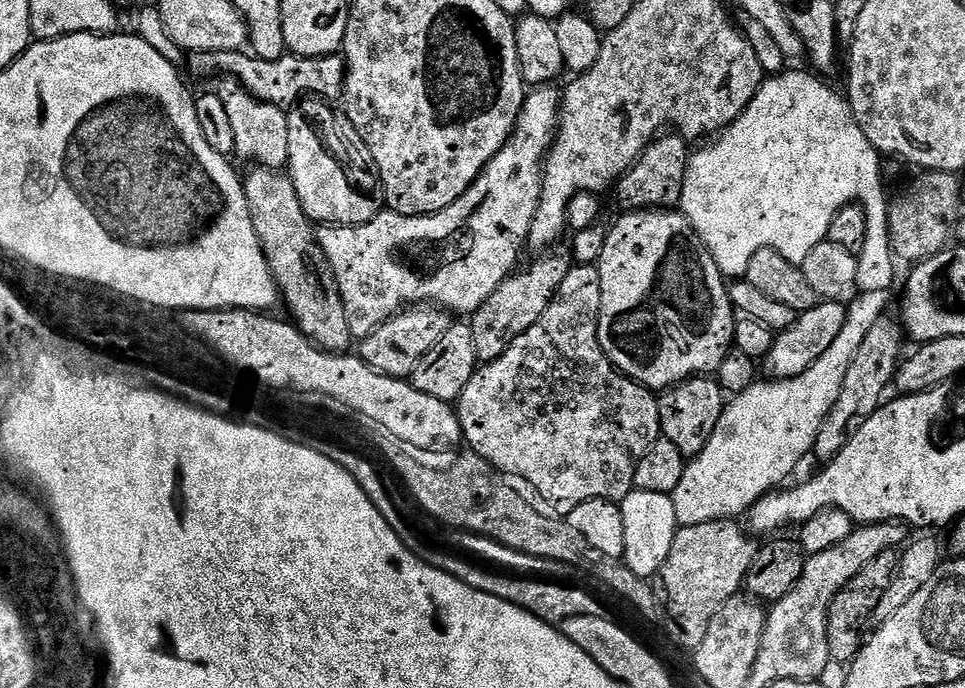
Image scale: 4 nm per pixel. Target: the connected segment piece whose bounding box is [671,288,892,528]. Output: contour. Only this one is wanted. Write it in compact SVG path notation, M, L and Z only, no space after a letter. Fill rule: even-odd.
M872 288L869 292L862 293L853 304L847 305L848 313L842 331L838 333L838 338L834 338L834 343L822 353L822 358L818 358L818 362L814 362L805 372L794 378L768 378L765 384L752 384L746 390L735 393L725 403L722 418L718 418L718 426L714 426L710 442L706 442L706 450L685 463L682 482L678 482L678 490L672 492L674 514L679 527L698 526L707 520L743 517L763 496L785 483L783 480L803 462L804 455L807 452L809 455L815 449L818 430L826 414L830 414L834 402L838 402L838 394L842 391L842 378L846 378L850 362L854 362L854 354L861 348L862 341L874 326L874 322L878 322L878 318L882 318L889 311L888 303L891 300L891 294L884 288Z

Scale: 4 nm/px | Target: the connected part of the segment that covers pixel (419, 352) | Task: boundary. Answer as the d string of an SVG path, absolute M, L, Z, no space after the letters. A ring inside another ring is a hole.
M418 304L409 306L396 316L391 316L374 334L363 337L359 341L358 355L371 368L384 376L392 376L396 380L411 377L412 371L426 358L427 352L437 344L438 338L450 330L454 320L445 309L432 304Z

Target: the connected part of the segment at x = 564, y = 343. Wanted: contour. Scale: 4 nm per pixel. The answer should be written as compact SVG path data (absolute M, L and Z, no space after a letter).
M576 264L566 274L562 286L554 294L550 306L546 306L546 314L530 326L521 334L515 342L498 358L489 364L480 364L476 369L474 378L466 382L466 390L462 390L458 401L458 415L460 417L460 429L464 432L463 443L469 444L471 451L488 461L497 472L505 477L513 478L517 476L520 480L525 480L550 507L557 517L567 518L570 510L574 506L582 506L582 502L591 500L615 500L621 502L627 498L634 489L634 470L638 470L638 462L642 462L642 454L654 446L654 442L661 439L660 434L660 402L659 399L649 389L643 388L641 384L630 379L619 372L617 368L609 362L607 354L602 350L596 335L598 334L598 318L600 317L600 295L602 294L602 282L600 281L599 267L591 264Z

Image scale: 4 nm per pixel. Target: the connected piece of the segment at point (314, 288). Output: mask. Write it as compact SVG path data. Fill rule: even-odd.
M256 166L253 169L249 176L243 177L250 218L276 280L282 304L288 307L291 323L317 348L347 353L351 349L348 347L354 344L354 337L346 318L344 293L334 278L334 270L322 246L316 241L313 221L309 220L306 210L302 210L302 202L298 202L292 177L275 168Z

